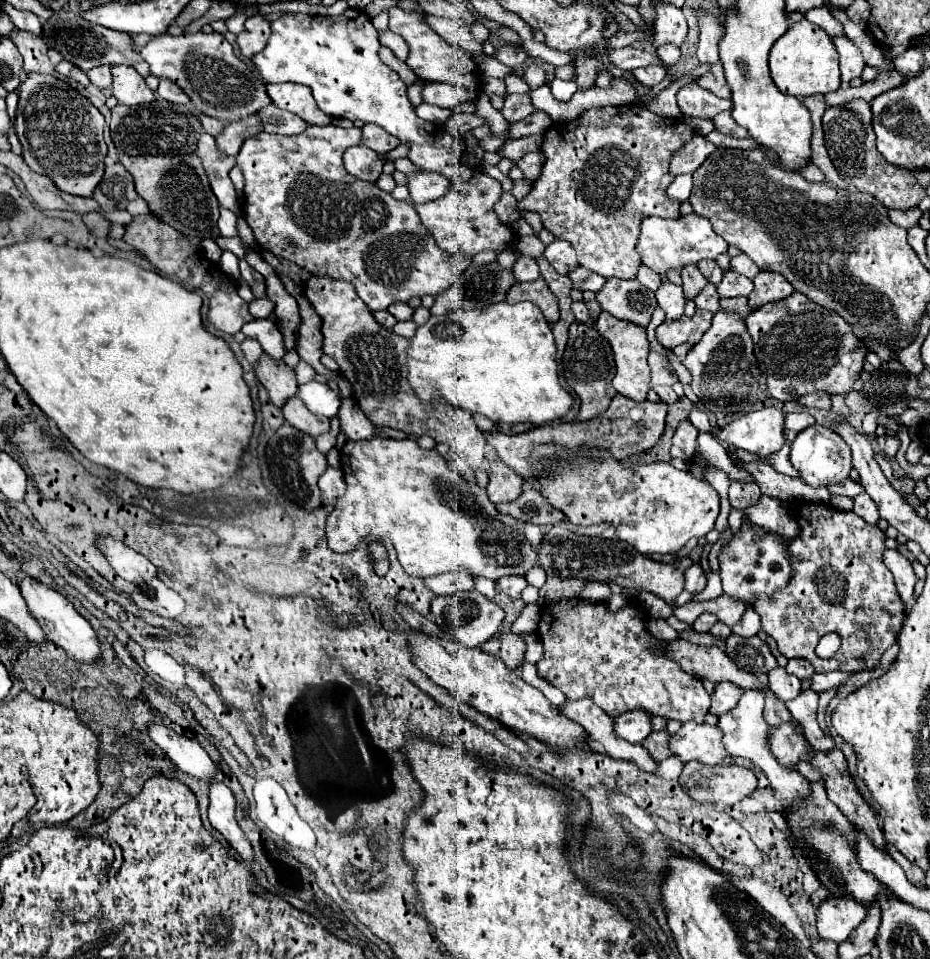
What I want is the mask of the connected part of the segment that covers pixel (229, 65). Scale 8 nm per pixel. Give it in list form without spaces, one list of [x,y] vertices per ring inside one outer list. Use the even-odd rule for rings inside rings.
[[[186,33],[186,35],[158,35],[140,49],[148,61],[152,75],[172,79],[192,99],[194,107],[220,121],[240,121],[248,115],[268,107],[272,99],[266,93],[266,83],[258,79],[248,65],[234,53],[234,47],[220,33]]]

